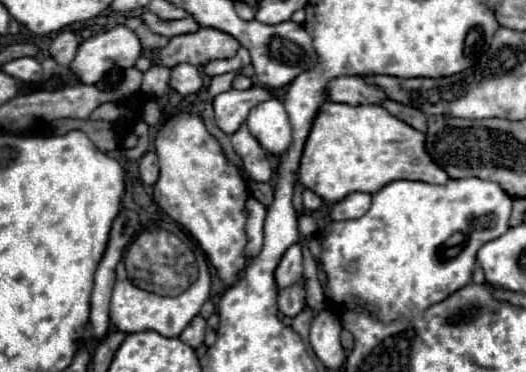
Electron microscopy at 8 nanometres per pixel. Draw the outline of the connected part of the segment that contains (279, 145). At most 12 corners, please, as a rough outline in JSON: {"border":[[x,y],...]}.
{"border":[[278,99],[250,109],[248,129],[272,155],[292,143],[288,113]]}

